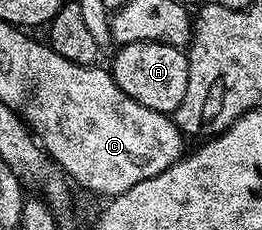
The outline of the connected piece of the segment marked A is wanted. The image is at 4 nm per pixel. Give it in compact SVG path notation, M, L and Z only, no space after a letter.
M125 43L118 48L109 70L115 84L133 101L145 105L145 109L171 115L185 101L185 89L189 89L189 65L187 56L180 48L164 43Z

